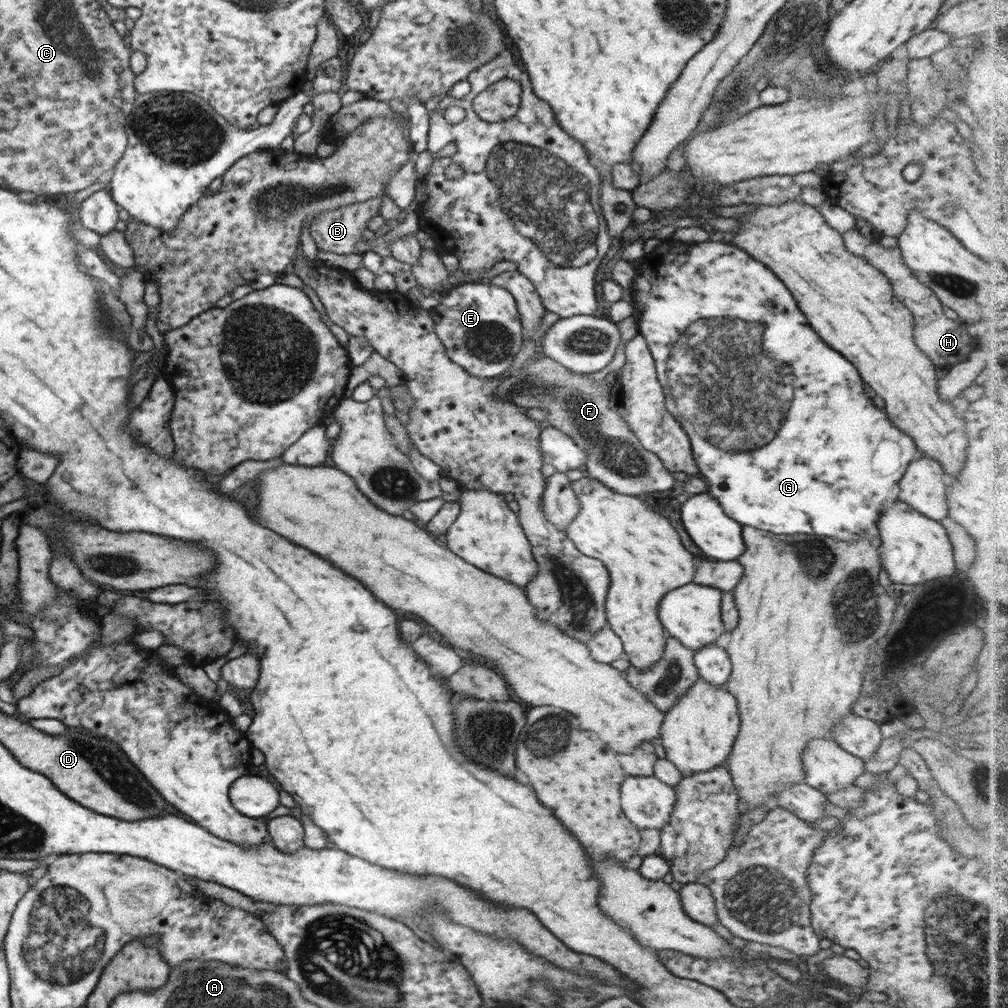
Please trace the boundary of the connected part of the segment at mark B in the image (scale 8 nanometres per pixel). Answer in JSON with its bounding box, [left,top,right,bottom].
[309,188,387,254]

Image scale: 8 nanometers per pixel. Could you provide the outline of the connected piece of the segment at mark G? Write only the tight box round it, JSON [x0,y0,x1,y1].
[632,238,919,541]

